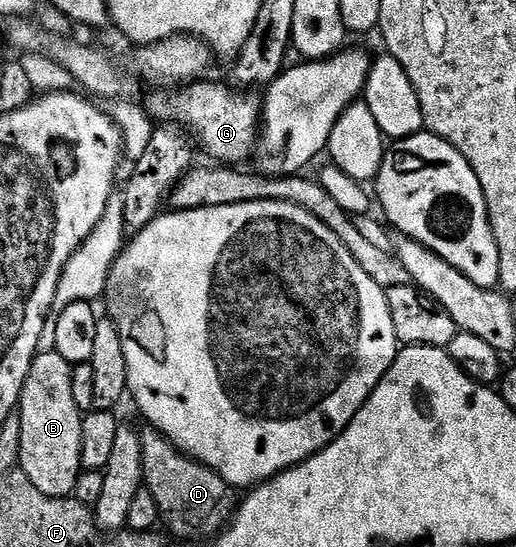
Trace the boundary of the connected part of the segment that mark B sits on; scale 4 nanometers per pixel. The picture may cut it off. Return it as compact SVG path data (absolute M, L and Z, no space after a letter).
M40 351L35 354L29 367L29 375L23 384L23 393L19 397L17 412L21 419L21 455L18 468L41 491L41 495L50 497L72 496L77 487L77 479L84 472L81 463L81 423L84 414L79 412L77 403L73 403L73 379L71 362L66 361L60 353Z

